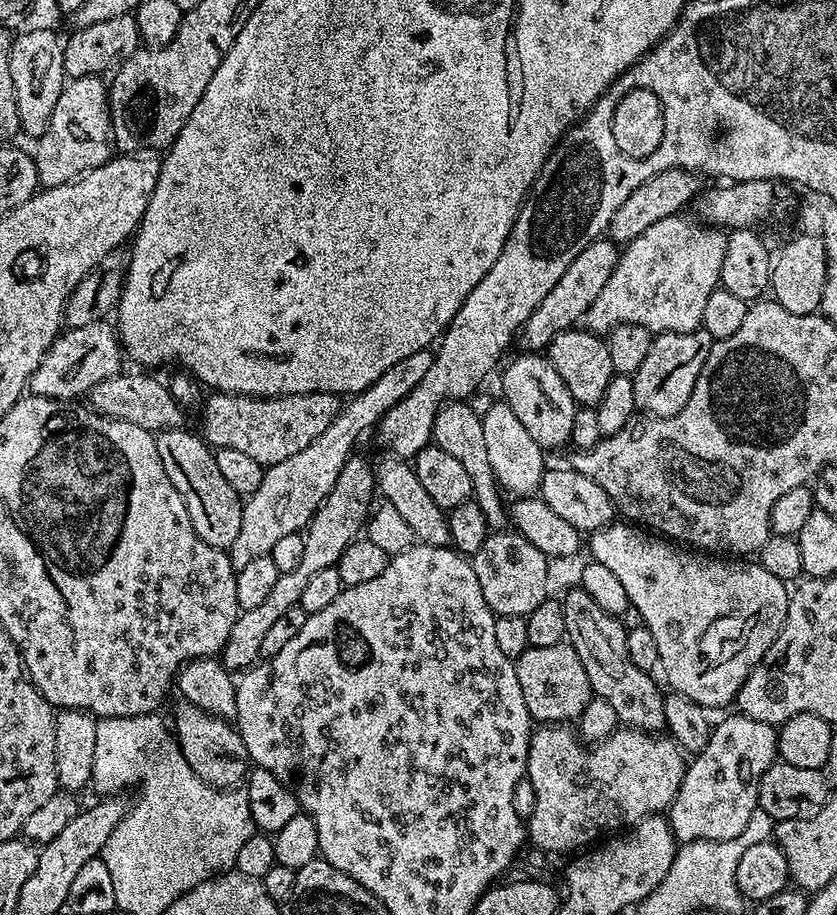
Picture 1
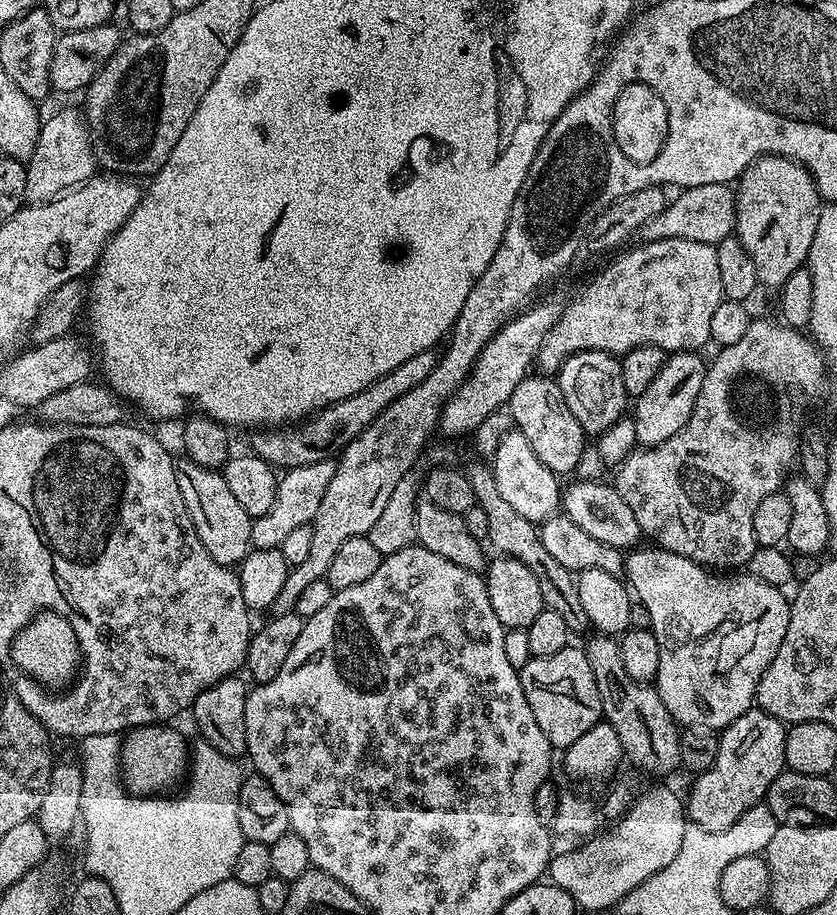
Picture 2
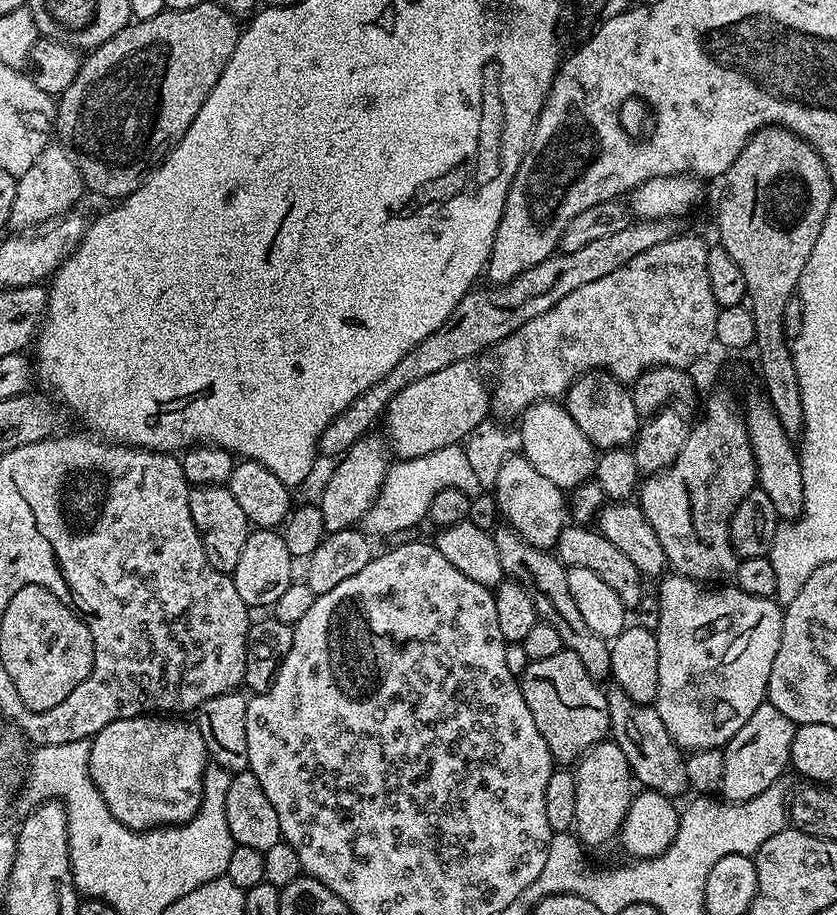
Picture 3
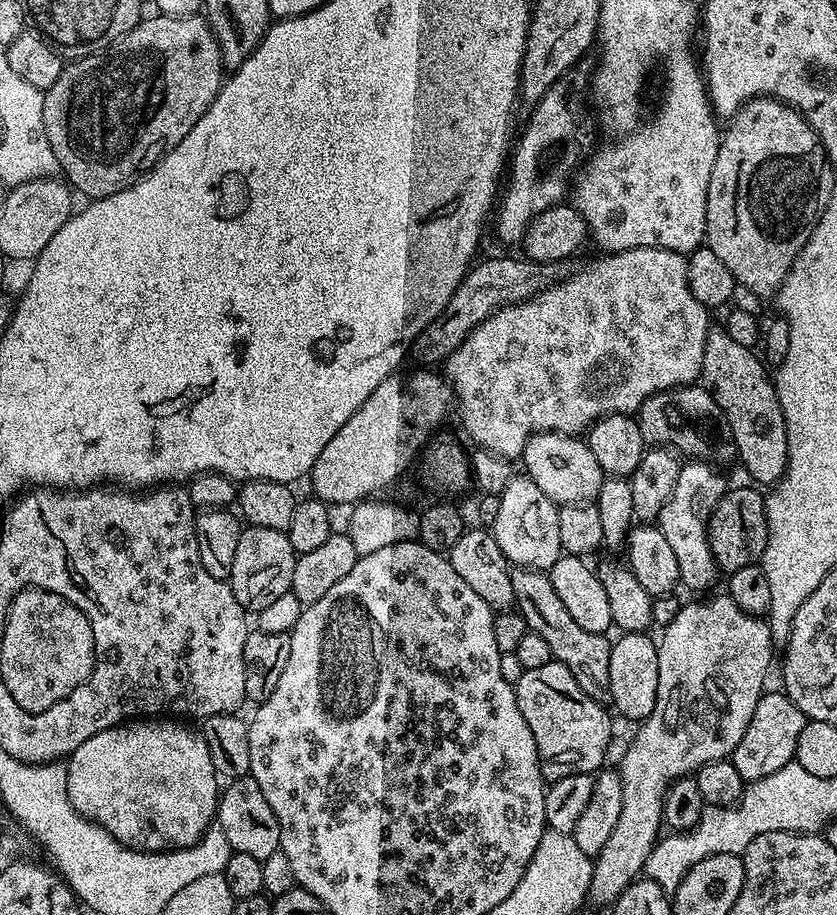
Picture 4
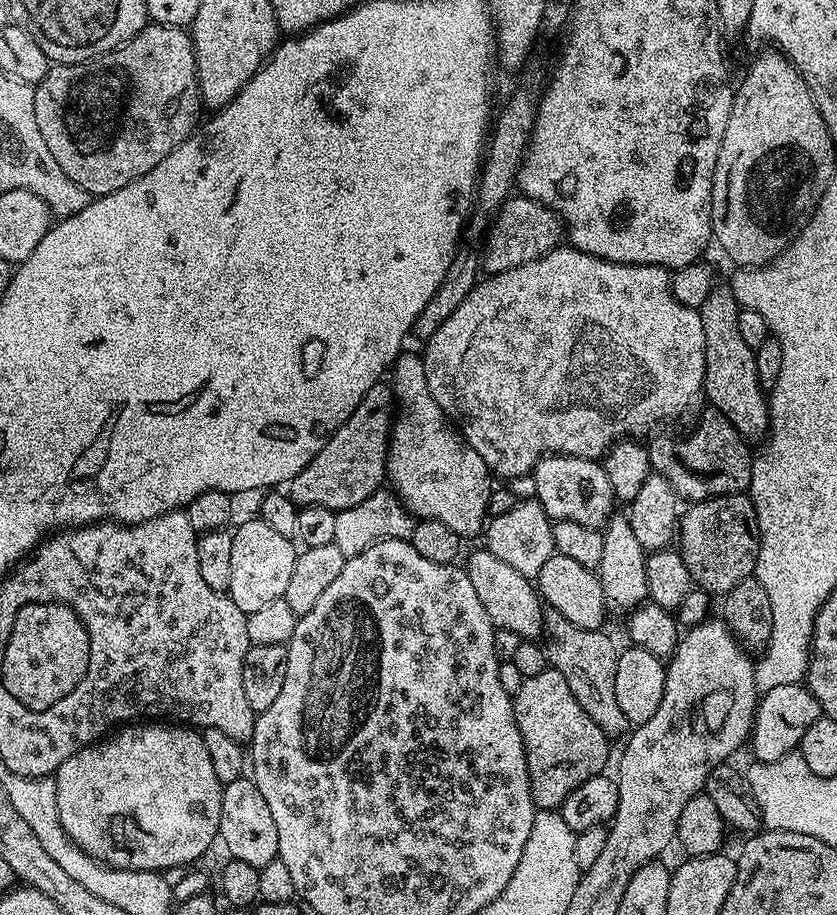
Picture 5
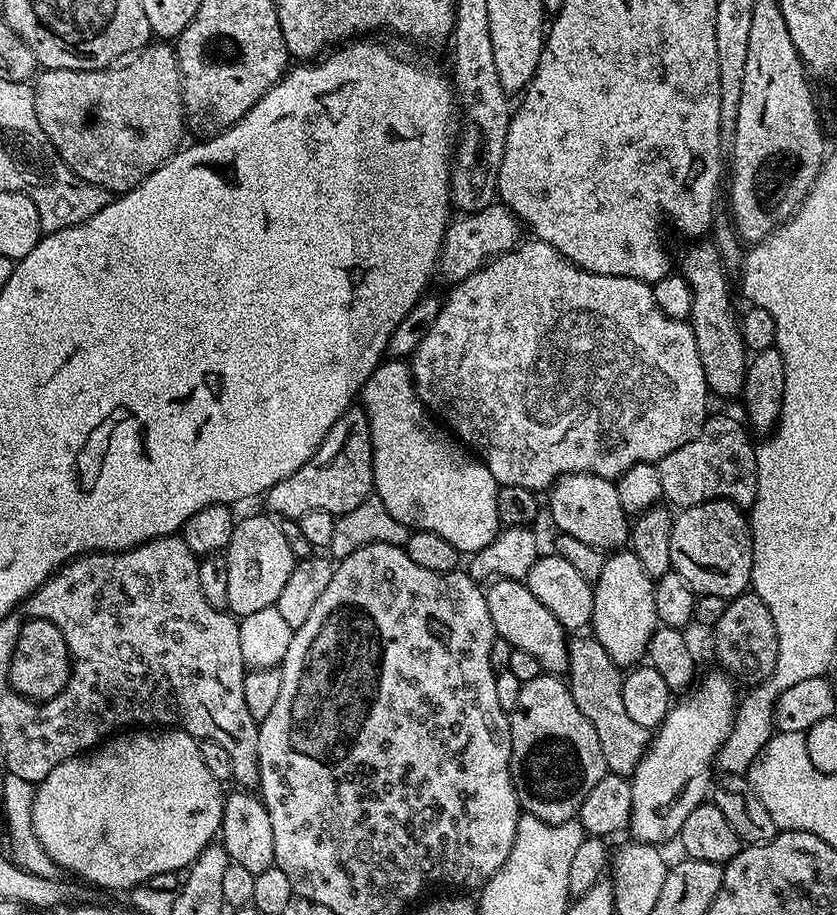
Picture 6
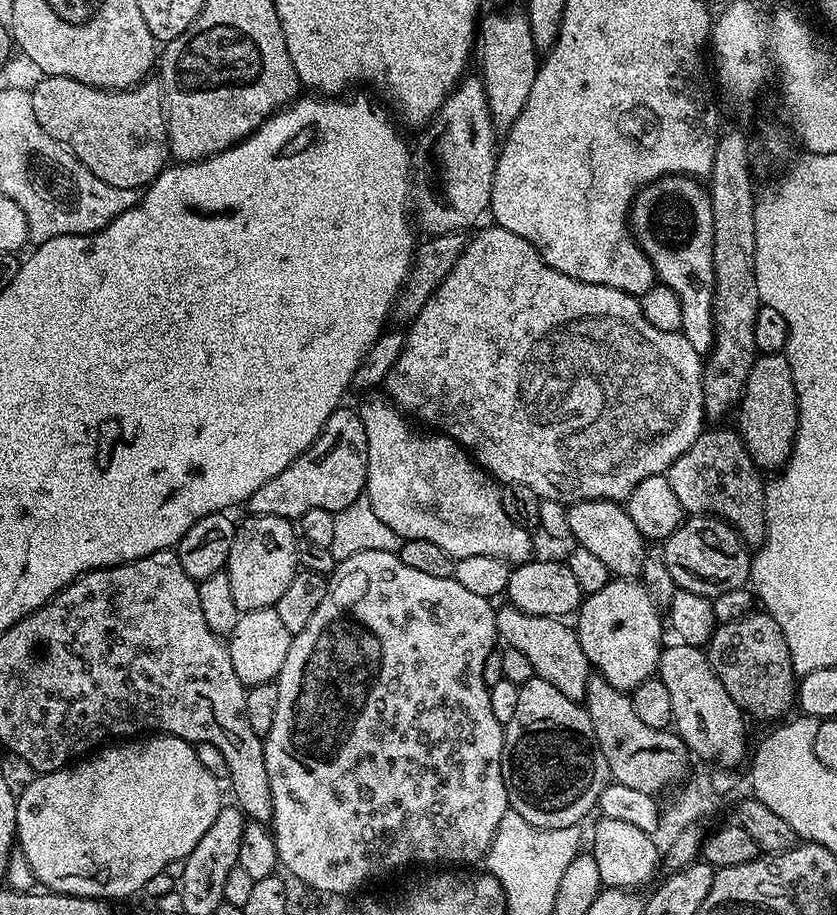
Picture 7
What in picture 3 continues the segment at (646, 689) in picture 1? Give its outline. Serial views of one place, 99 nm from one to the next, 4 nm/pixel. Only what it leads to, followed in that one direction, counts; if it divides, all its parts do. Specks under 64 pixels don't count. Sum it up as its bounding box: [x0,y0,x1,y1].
[608,687,689,798]

